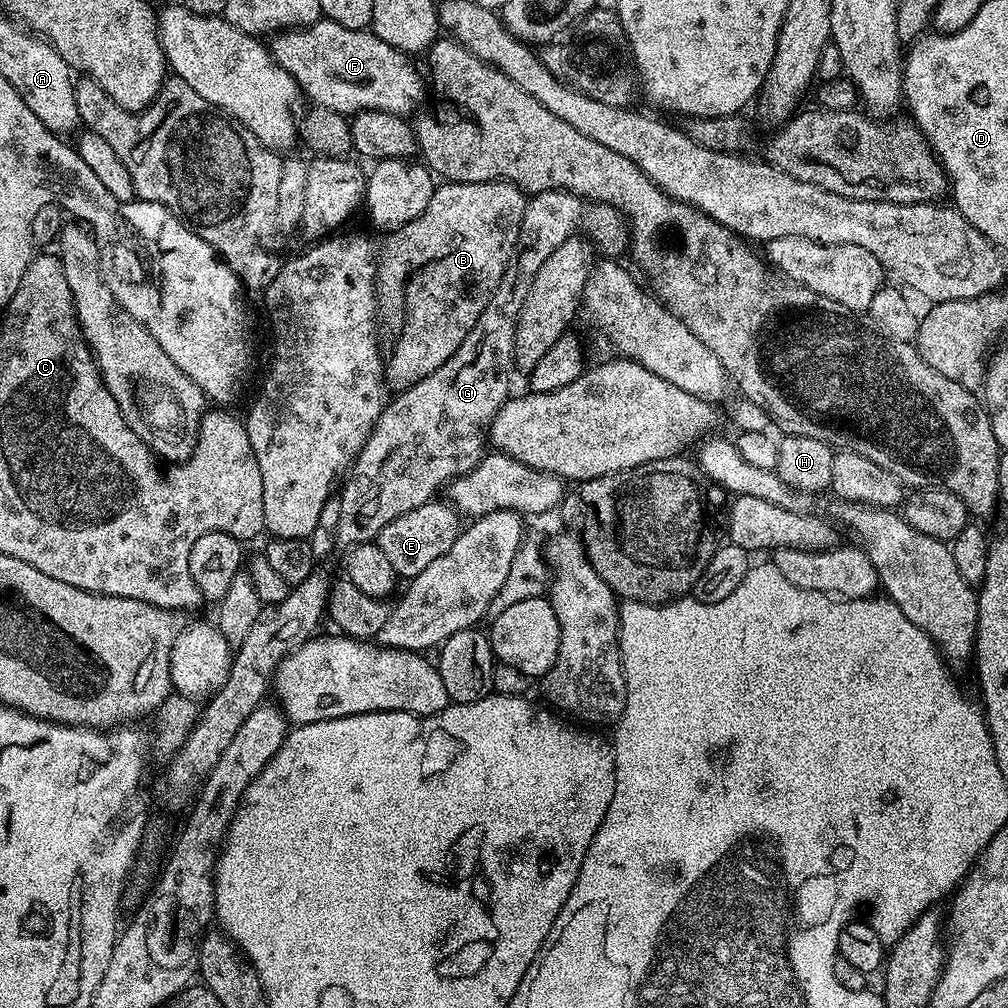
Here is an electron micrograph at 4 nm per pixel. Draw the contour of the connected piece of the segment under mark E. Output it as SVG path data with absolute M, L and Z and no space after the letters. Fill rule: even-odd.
M429 502L418 506L418 510L410 510L410 514L402 514L402 518L394 518L390 526L382 526L380 533L376 535L374 543L386 554L390 566L394 566L397 577L411 578L422 574L434 558L442 558L450 546L462 531L461 517L451 503L436 504ZM460 519L460 520L459 520Z

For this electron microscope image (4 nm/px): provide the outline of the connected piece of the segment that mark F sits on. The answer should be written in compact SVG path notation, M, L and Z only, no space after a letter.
M321 18L307 26L275 33L271 40L273 60L292 75L301 93L308 95L313 105L343 114L386 110L408 118L417 111L416 104L423 102L424 92L426 96L425 77L424 80L420 77L419 70L408 61L411 59L370 30L350 30Z

